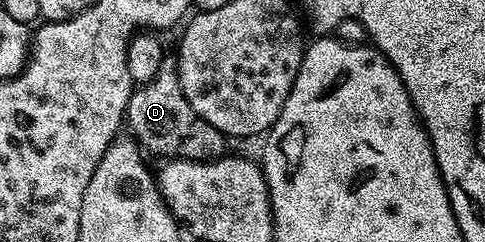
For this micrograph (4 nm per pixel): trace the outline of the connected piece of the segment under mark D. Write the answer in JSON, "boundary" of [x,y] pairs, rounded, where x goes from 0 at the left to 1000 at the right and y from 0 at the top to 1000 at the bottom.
{"boundary":[[[357,252],[334,260],[330,298],[309,339],[295,339],[268,393],[260,434],[258,517],[295,624],[328,636],[334,661],[427,674],[449,661],[468,632],[468,558],[456,554],[429,496],[396,463],[396,430],[371,364],[367,298]]]}

